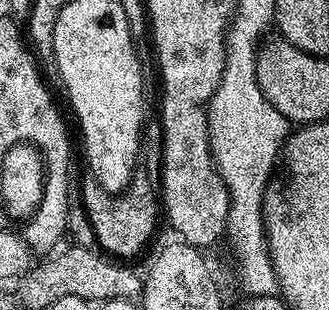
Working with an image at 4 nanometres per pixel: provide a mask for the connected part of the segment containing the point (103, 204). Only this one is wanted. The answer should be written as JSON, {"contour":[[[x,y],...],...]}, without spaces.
{"contour":[[[89,175],[81,178],[83,209],[91,221],[100,250],[114,259],[134,257],[154,237],[160,221],[160,197],[150,186],[150,181],[142,175],[135,175],[130,186],[123,193],[109,193],[100,187],[95,177]]]}

